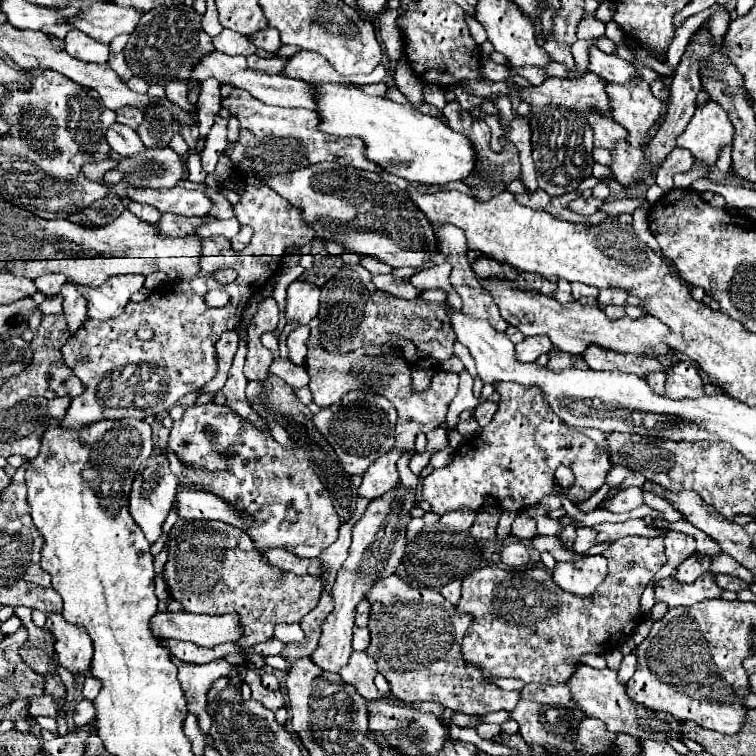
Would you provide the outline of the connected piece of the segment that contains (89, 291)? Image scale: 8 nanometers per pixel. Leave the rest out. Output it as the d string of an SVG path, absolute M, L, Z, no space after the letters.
M114 275L98 287L78 285L78 291L88 301L90 319L116 319L130 301L130 295L142 285L144 275Z

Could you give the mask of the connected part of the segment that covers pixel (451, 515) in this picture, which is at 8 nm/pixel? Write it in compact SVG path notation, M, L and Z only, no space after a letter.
M451 511L440 517L440 523L448 529L456 529L460 533L468 531L474 521L474 513L470 511Z

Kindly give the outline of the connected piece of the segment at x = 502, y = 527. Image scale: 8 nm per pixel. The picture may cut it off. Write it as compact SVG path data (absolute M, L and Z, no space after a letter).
M504 511L500 517L496 535L498 540L504 540L511 534L511 525L514 519L518 516L517 512L514 511Z

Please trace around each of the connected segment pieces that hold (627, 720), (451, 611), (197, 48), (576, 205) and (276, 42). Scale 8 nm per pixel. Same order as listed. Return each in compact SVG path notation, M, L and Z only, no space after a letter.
M578 663L570 675L570 679L566 681L572 701L578 709L582 709L586 715L596 717L600 721L606 723L608 731L614 733L628 733L632 737L654 737L656 741L668 741L678 739L680 735L680 727L682 723L674 717L670 717L670 713L654 713L652 709L646 709L642 705L634 705L634 701L630 701L630 697L626 697L626 687L624 683L620 683L616 679L616 671L606 669L594 669L588 665Z
M390 575L386 579L376 581L364 597L370 603L370 645L366 653L374 657L378 671L388 679L392 693L402 701L434 701L456 713L482 715L490 711L512 711L518 703L518 691L502 691L496 685L488 683L480 669L468 663L462 657L460 645L462 637L470 625L470 615L456 613L456 607L448 603L436 589L426 587L410 587L404 579Z
M176 5L176 7L158 7L150 9L140 17L138 27L128 39L128 45L124 47L126 61L136 77L146 79L148 83L160 83L166 85L172 77L188 79L190 69L214 49L212 37L206 35L200 27L202 15L198 15L192 7Z
M578 197L578 199L570 201L568 209L570 209L570 211L574 211L574 213L580 213L580 215L592 215L592 213L596 213L596 211L598 211L598 207L600 207L600 205L602 205L602 201L600 201L600 199L596 199L596 197L588 197L588 199Z
M274 27L256 31L256 33L248 35L248 39L250 39L258 49L264 49L264 51L268 51L268 53L278 53L278 49L282 47L280 33L278 33Z

